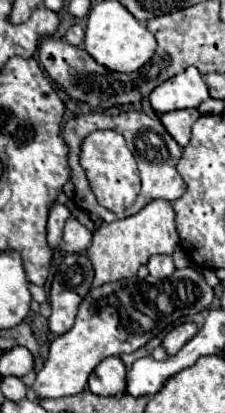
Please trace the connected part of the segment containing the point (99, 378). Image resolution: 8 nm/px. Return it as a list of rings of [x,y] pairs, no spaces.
[[[110,356],[94,368],[88,382],[94,394],[116,396],[126,390],[126,366],[118,356]]]

